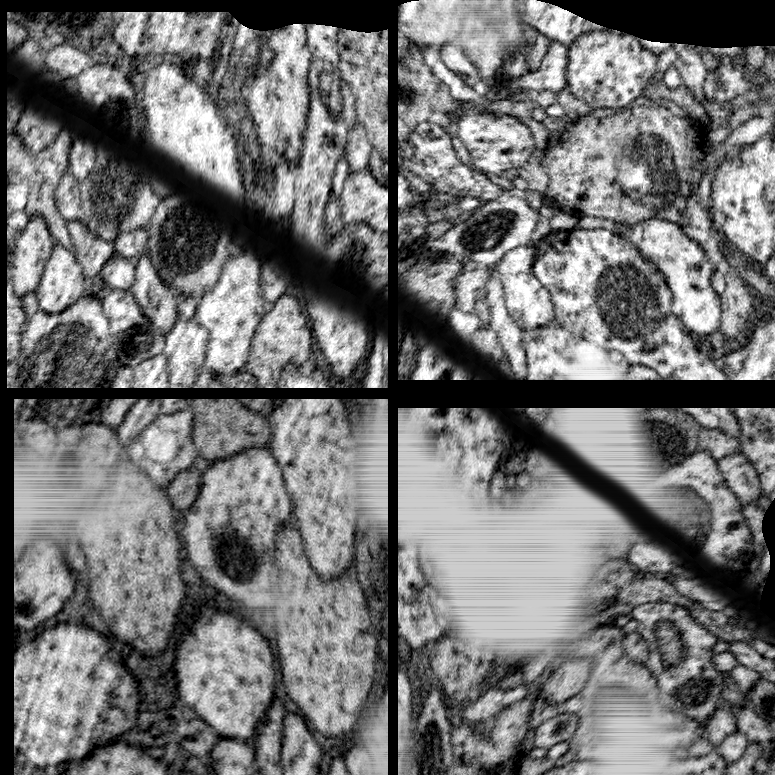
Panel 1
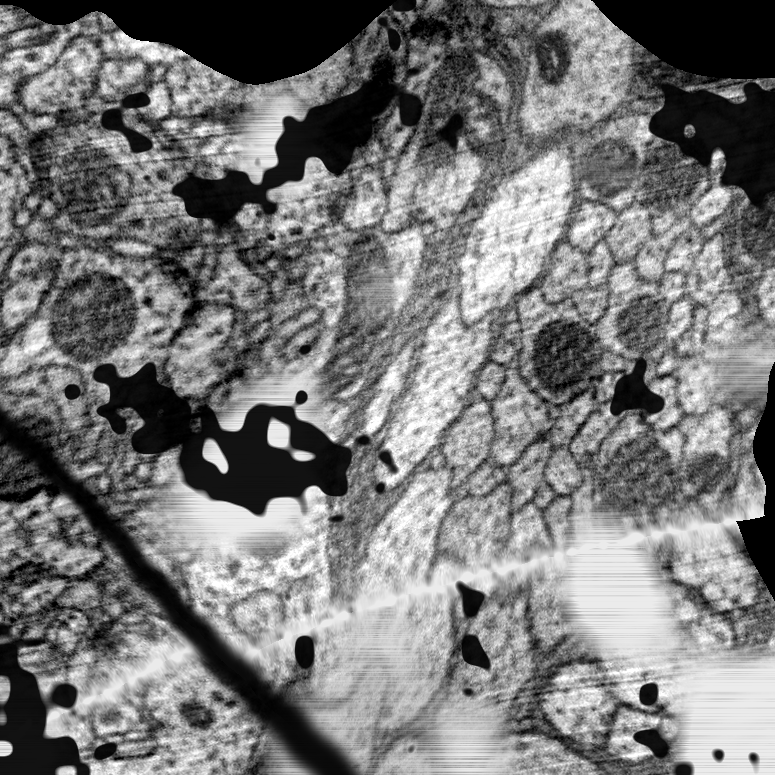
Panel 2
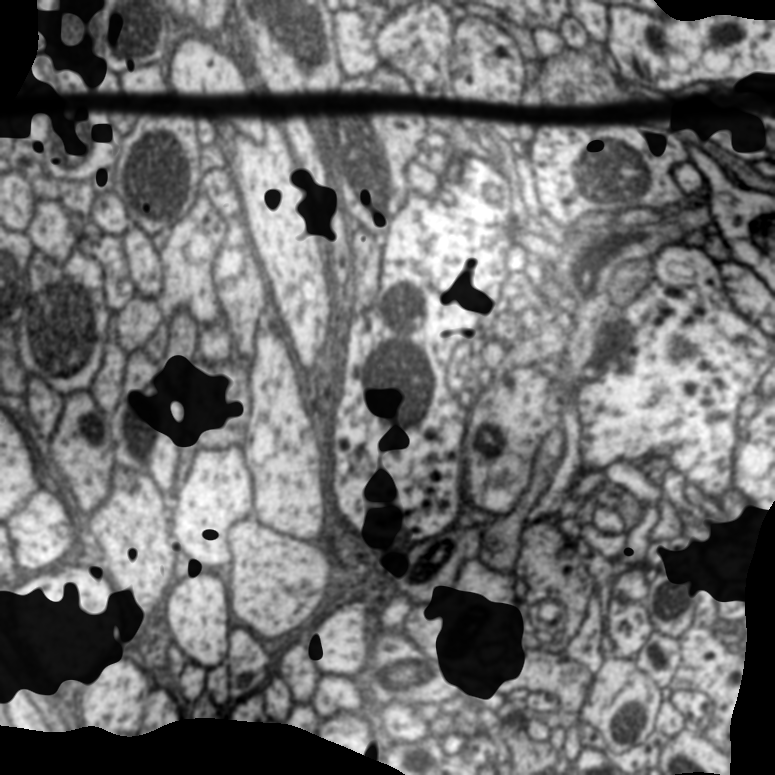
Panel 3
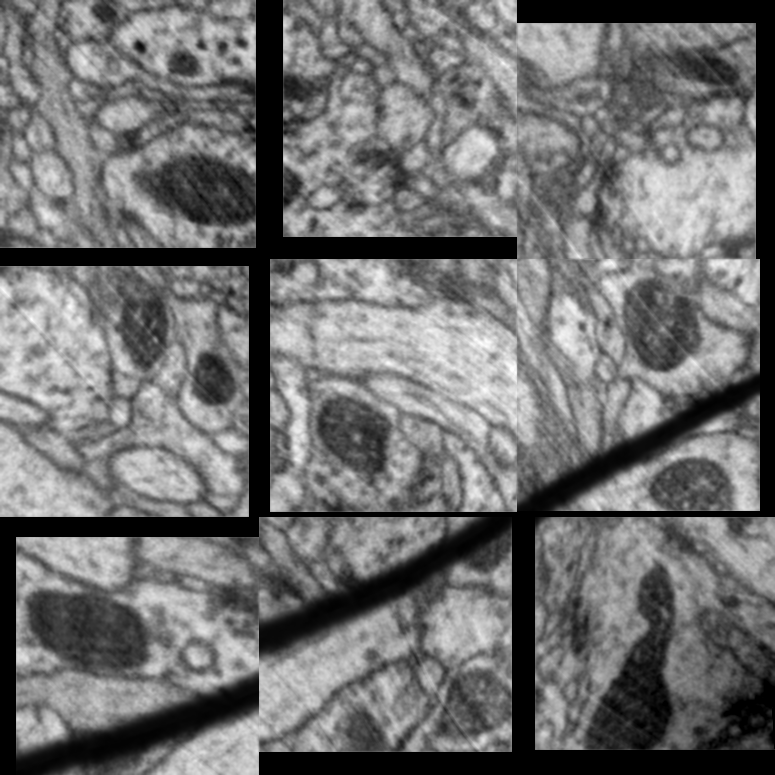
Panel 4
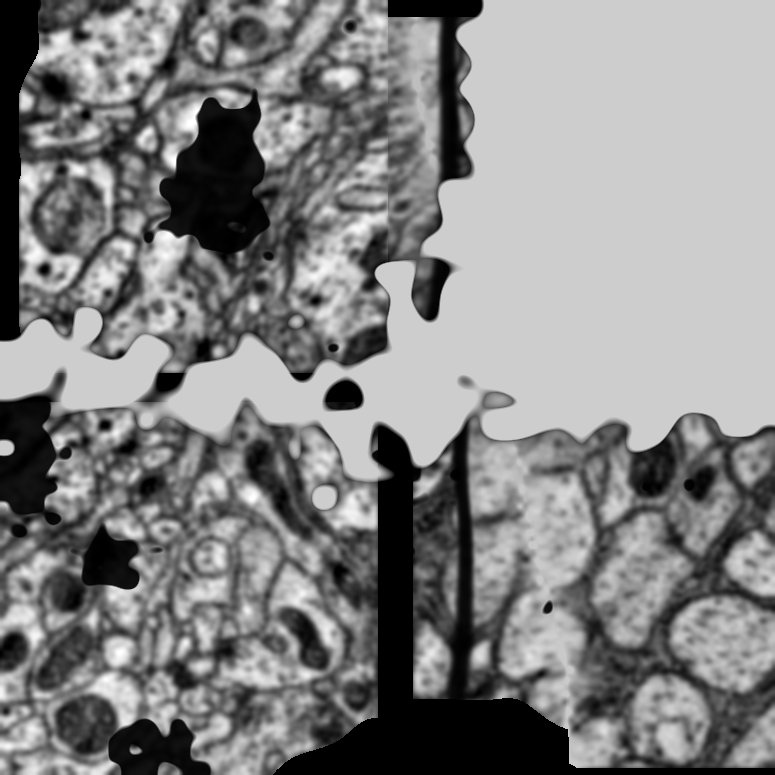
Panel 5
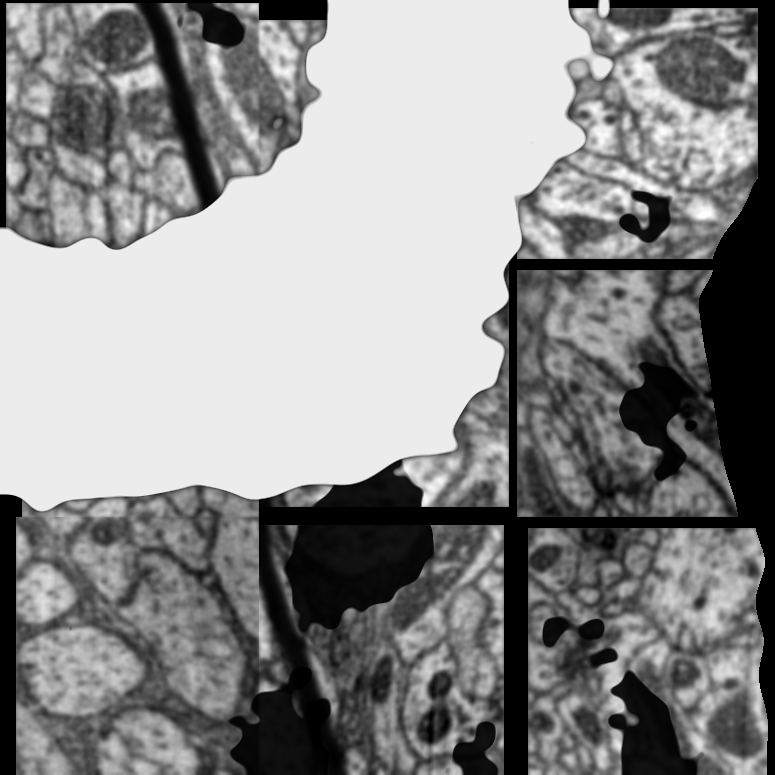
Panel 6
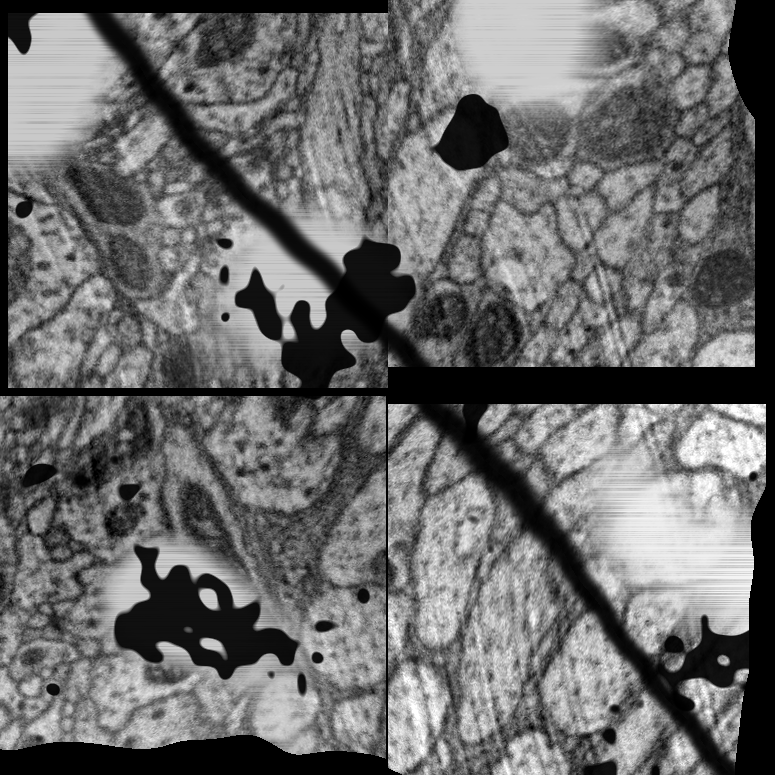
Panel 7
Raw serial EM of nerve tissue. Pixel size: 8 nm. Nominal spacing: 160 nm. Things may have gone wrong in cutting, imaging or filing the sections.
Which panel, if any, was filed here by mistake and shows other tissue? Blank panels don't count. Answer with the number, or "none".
4

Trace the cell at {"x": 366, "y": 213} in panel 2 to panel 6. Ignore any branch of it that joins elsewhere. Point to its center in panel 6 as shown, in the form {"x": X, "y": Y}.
{"x": 272, "y": 41}

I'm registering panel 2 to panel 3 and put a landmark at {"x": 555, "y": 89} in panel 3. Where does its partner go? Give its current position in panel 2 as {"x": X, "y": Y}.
{"x": 165, "y": 168}

